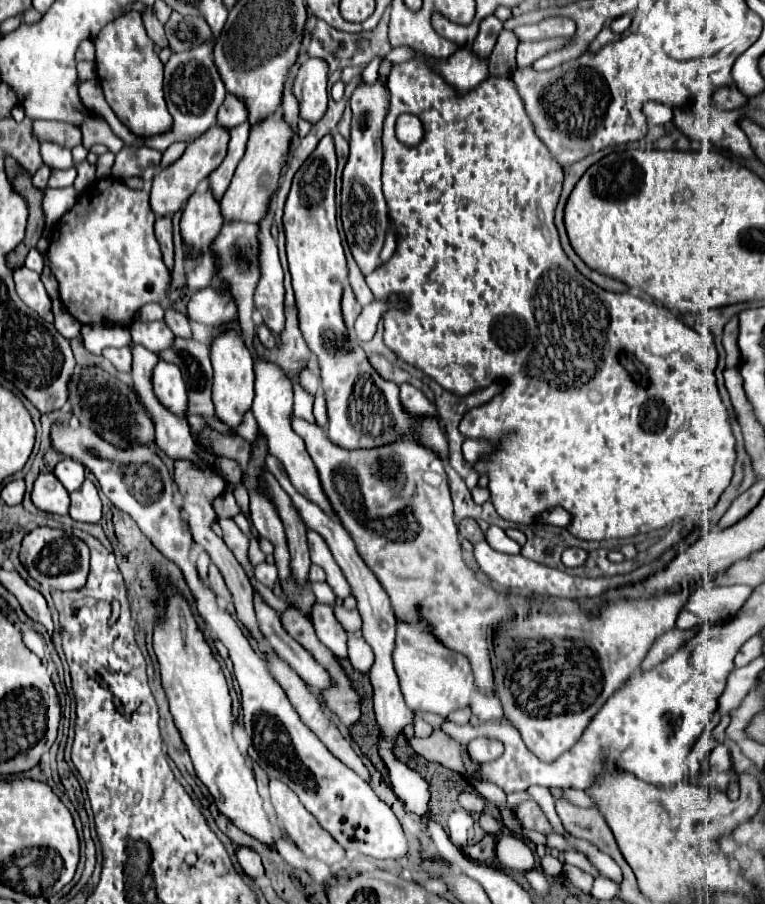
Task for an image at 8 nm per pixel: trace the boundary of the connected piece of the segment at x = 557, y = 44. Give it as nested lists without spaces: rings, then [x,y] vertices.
[[[557,37],[557,39],[543,39],[543,41],[521,41],[517,47],[517,65],[519,69],[529,67],[535,59],[547,55],[549,51],[563,49],[573,37]]]

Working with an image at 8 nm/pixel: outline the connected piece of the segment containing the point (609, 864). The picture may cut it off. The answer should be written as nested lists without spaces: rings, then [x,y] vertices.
[[[597,849],[597,863],[593,863],[593,865],[599,869],[601,875],[621,883],[621,869],[619,869],[619,865],[607,853],[603,853],[601,849]]]

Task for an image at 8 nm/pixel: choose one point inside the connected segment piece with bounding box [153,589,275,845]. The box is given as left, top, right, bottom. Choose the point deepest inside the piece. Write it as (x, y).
(200, 702)

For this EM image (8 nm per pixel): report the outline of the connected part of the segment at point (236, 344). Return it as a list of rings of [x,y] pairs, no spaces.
[[[225,329],[219,337],[215,337],[209,349],[211,349],[211,363],[213,363],[213,373],[215,373],[213,375],[215,411],[223,423],[235,429],[235,425],[239,425],[243,413],[251,407],[251,401],[253,401],[253,379],[255,379],[253,357],[241,333],[233,329]]]

